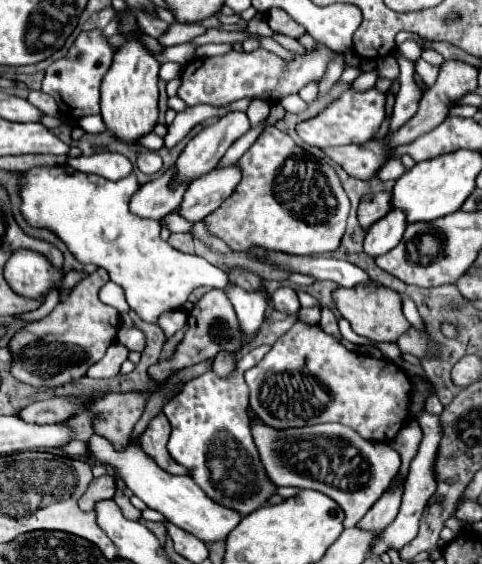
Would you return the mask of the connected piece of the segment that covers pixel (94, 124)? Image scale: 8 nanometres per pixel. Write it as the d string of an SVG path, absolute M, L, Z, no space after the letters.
M91 115L78 120L78 125L88 134L97 134L107 131L101 115Z

